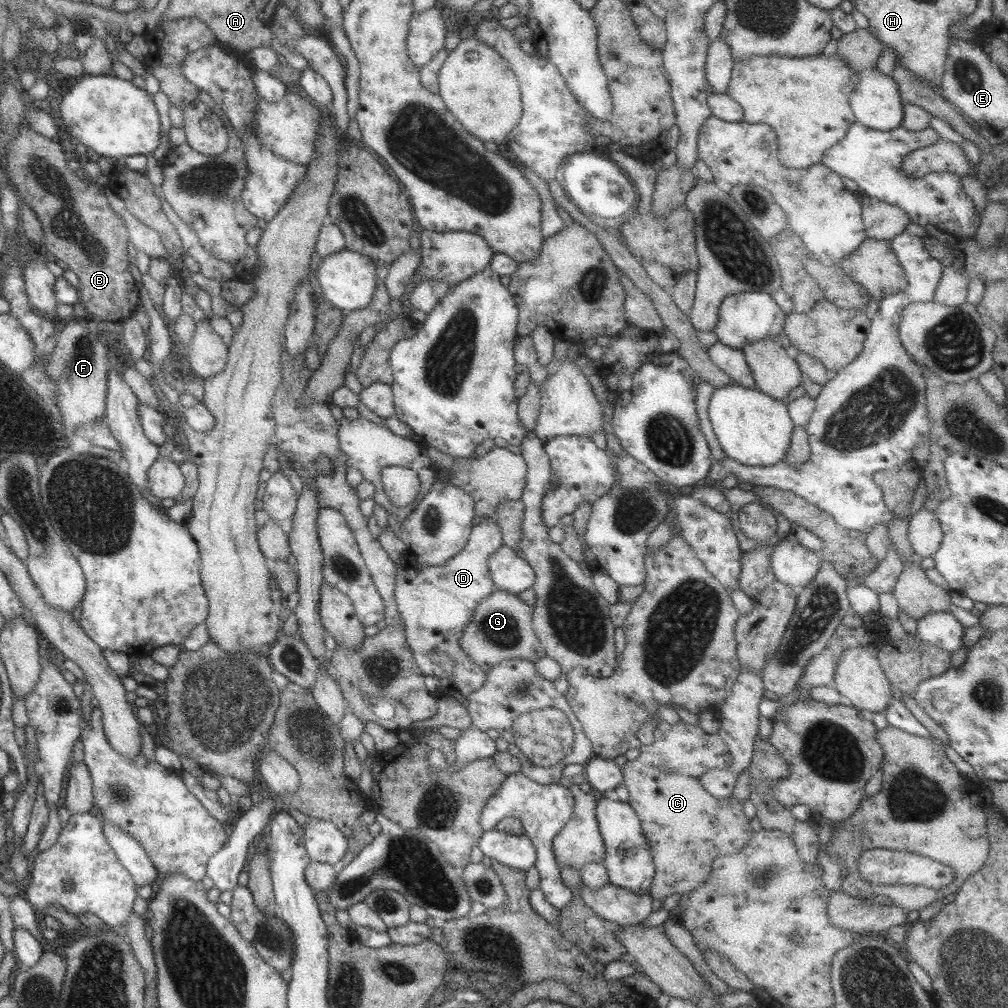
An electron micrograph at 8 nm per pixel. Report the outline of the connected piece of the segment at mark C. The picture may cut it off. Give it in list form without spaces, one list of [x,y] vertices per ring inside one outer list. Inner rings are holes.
[[[659,721],[653,732],[655,741],[642,744],[635,760],[622,765],[622,784],[628,790],[628,805],[633,808],[639,820],[643,835],[650,846],[654,875],[649,886],[649,896],[658,904],[670,894],[690,893],[709,879],[711,863],[717,856],[730,855],[745,847],[753,831],[749,818],[743,814],[742,802],[729,796],[717,799],[699,783],[699,777],[711,770],[720,770],[730,765],[732,757],[726,744],[717,733],[705,733],[699,726]]]

